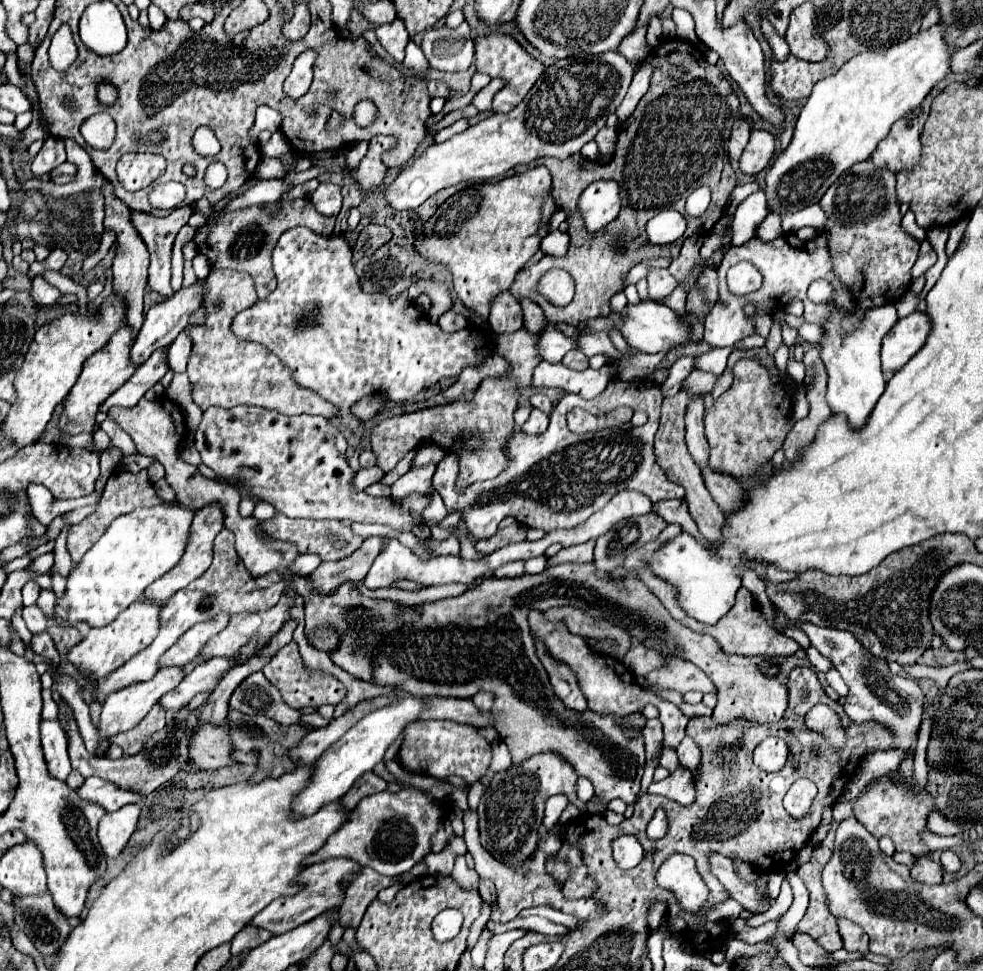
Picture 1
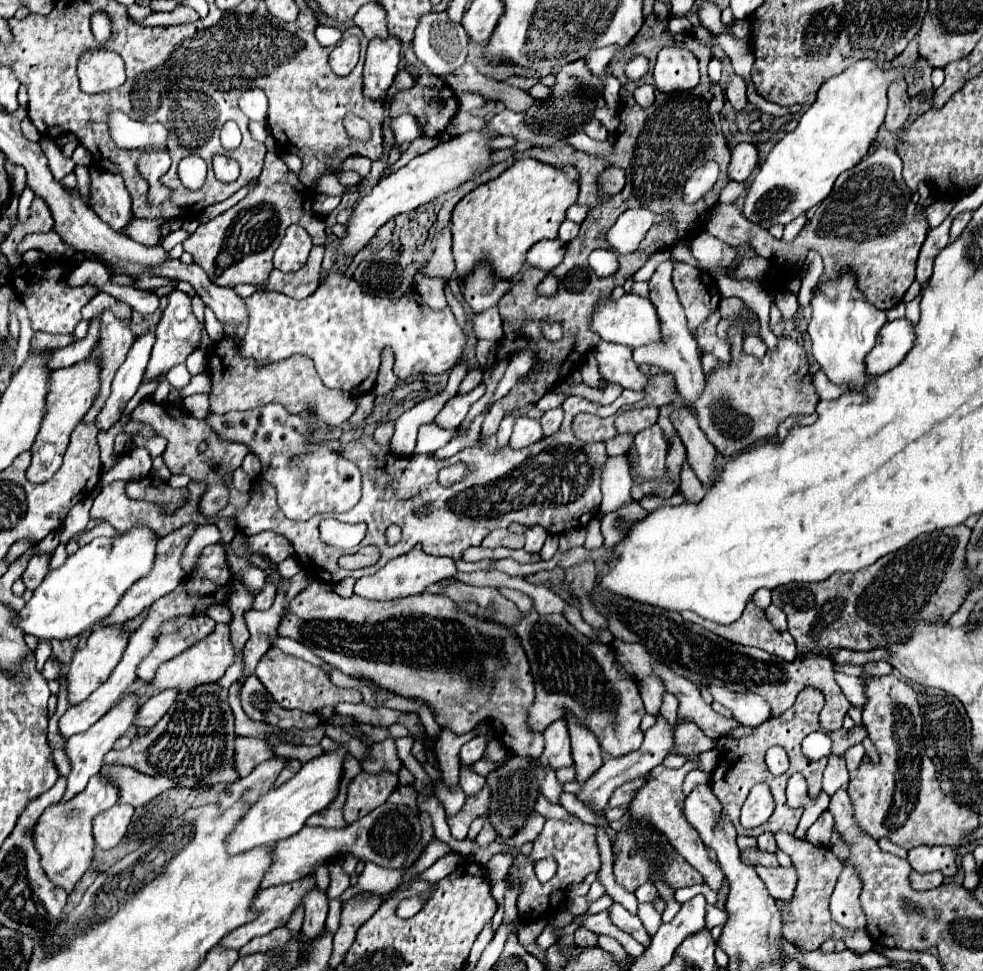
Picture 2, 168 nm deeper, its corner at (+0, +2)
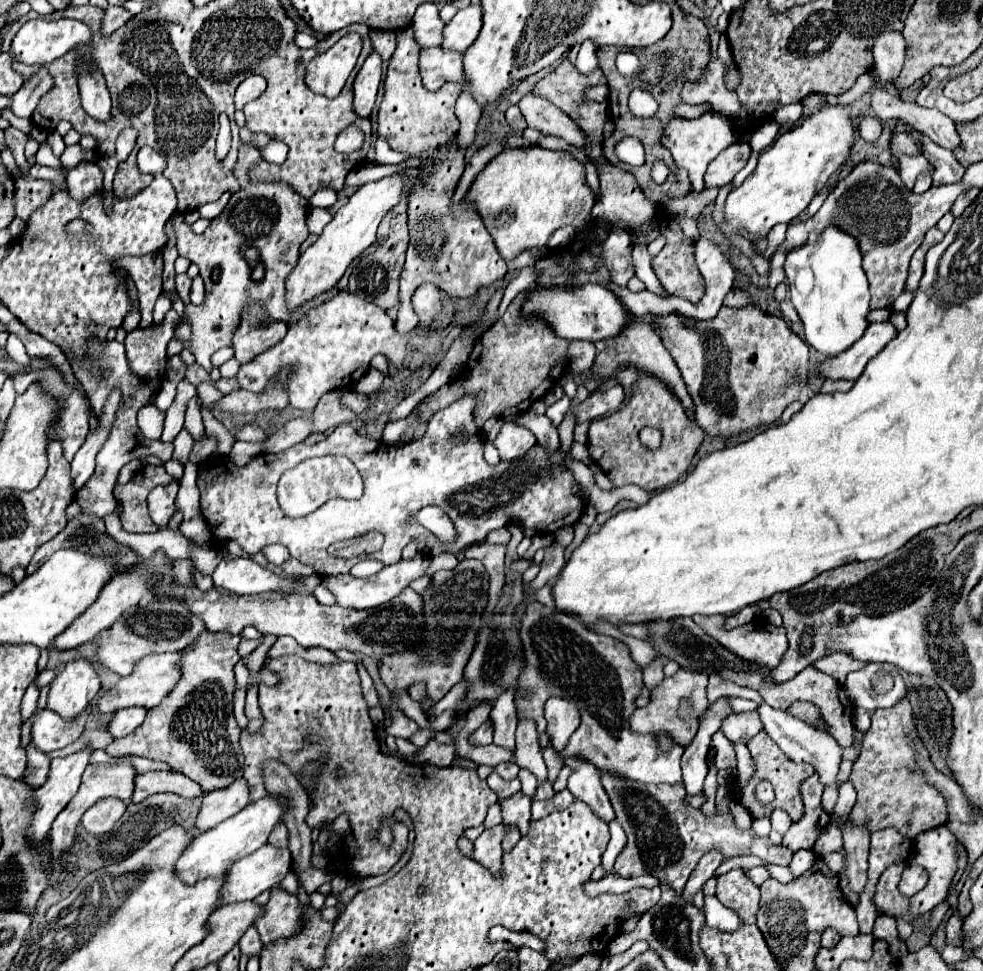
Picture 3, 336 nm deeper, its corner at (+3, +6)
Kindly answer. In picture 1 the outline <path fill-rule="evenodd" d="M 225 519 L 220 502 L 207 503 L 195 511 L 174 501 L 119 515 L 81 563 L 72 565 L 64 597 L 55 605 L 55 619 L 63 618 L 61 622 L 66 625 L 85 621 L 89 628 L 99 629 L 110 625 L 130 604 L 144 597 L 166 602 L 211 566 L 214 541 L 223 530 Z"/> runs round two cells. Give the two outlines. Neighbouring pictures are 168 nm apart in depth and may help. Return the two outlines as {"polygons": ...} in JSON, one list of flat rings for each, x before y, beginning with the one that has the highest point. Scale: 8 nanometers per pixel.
{"polygons":[[[174,501,135,508,130,514,115,518,81,563,72,565,64,597,55,605,55,619,63,618,61,622,66,625,85,621,89,628,95,629,110,625,130,604,144,598,149,585,179,564,195,513,193,507]],[[220,502,207,503,206,506,196,511,195,519,191,523,191,530,190,534,188,534,187,547,183,553,183,558,180,559,177,566,171,568,162,578,155,580,152,585,149,585,144,592,144,597,164,603,168,598,171,598,172,594,175,594,183,587,189,586,193,580,199,578,199,575,204,574,208,566,212,564,214,541,217,534,223,530,225,519,225,510]]]}

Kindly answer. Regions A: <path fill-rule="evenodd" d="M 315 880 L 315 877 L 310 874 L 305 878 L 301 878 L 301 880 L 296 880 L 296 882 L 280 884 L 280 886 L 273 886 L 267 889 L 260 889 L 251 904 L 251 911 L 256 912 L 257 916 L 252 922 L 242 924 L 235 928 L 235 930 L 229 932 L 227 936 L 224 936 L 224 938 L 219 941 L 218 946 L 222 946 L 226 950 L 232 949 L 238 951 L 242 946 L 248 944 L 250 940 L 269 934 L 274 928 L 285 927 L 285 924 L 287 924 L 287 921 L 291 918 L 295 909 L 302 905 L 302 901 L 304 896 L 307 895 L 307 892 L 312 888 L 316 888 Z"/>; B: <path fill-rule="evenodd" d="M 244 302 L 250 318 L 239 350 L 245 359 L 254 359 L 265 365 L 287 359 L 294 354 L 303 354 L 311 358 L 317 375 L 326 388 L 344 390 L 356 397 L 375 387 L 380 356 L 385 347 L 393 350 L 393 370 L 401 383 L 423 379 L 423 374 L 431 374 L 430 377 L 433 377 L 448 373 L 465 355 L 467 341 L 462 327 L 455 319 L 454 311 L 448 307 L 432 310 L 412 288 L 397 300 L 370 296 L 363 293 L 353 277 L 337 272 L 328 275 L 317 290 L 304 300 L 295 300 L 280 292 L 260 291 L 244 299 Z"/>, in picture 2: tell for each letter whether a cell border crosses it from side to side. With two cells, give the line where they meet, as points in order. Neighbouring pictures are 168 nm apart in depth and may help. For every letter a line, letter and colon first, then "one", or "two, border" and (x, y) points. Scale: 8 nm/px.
A: one
B: one

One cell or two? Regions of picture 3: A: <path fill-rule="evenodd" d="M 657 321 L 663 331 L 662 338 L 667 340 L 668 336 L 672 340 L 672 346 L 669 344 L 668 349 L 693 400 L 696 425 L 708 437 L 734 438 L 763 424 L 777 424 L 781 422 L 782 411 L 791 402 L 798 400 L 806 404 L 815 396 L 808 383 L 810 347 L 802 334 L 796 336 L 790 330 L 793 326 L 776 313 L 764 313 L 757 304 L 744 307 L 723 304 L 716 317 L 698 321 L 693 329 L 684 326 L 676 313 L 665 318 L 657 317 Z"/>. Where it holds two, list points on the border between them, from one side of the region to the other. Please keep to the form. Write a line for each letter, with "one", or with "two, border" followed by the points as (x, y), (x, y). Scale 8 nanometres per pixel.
A: one

